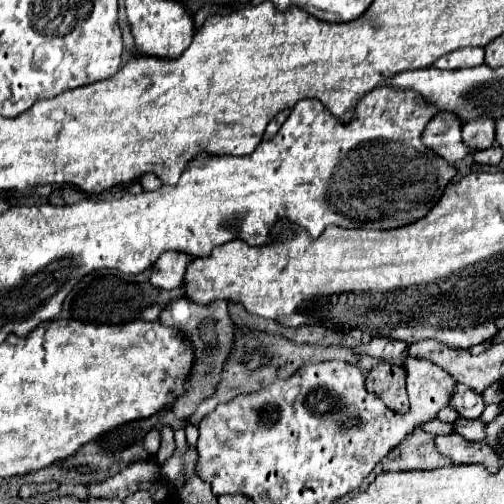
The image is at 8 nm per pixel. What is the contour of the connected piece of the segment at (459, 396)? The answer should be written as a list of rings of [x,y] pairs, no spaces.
[[[457,385],[451,393],[449,407],[453,407],[459,419],[477,419],[483,413],[483,397],[475,395],[469,387]]]

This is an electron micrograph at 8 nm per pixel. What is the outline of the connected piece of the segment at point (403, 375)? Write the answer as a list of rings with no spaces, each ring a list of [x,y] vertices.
[[[379,363],[369,371],[365,387],[369,393],[377,395],[391,411],[403,413],[409,411],[407,403],[407,371],[403,365]]]

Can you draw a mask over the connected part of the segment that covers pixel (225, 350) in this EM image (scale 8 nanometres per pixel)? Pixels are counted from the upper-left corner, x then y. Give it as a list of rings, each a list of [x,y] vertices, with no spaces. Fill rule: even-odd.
[[[185,295],[169,301],[165,305],[165,309],[159,315],[159,321],[165,323],[165,327],[177,327],[177,331],[183,331],[195,349],[195,363],[187,375],[187,381],[183,383],[183,395],[179,395],[175,399],[175,403],[171,405],[171,411],[175,413],[175,417],[179,419],[189,419],[193,415],[193,411],[215,393],[219,381],[221,381],[221,373],[223,373],[223,365],[225,359],[231,353],[233,347],[233,339],[235,339],[235,329],[227,311],[227,301],[211,301],[207,305],[195,303],[189,297],[185,299]]]

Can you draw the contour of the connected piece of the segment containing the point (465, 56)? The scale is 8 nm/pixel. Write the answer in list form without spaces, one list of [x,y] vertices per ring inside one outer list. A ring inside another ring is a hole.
[[[467,47],[457,49],[451,55],[443,55],[433,67],[437,69],[463,69],[463,67],[477,67],[485,63],[485,49],[481,47]]]

